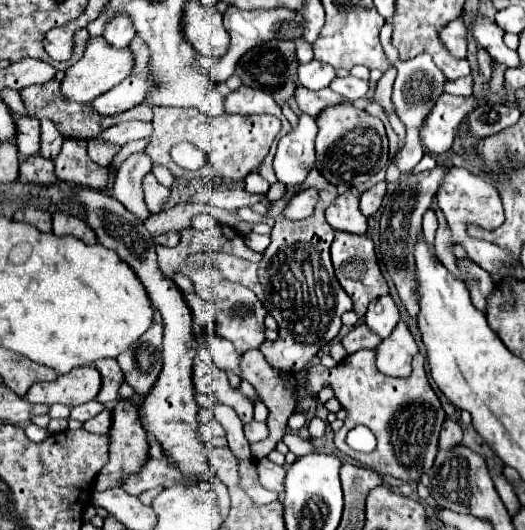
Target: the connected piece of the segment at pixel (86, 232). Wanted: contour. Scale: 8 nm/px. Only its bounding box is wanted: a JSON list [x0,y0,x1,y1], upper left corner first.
[53,213,97,245]

